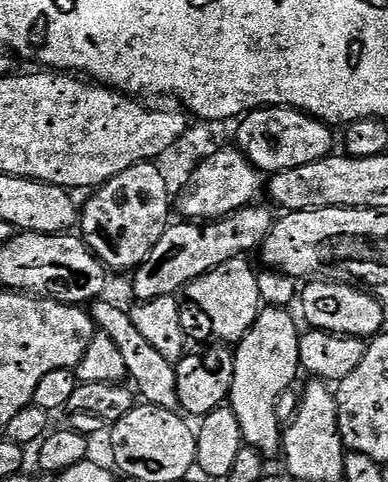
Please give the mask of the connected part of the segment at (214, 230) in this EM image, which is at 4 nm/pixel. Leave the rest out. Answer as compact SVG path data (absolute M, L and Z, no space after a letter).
M248 206L214 222L172 223L157 242L157 246L153 246L145 262L134 269L130 277L131 292L136 296L134 299L142 302L175 296L182 293L191 281L201 278L209 270L230 260L246 257L246 252L251 252L254 248L255 251L260 249L271 232L273 215L271 216L270 207L259 207Z

